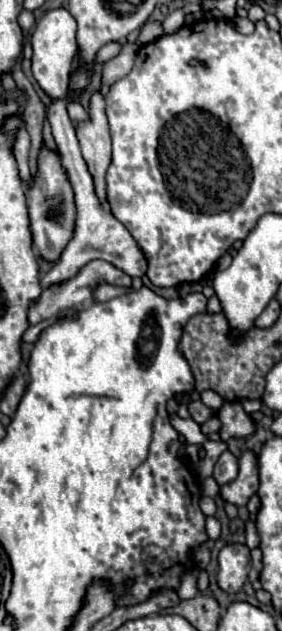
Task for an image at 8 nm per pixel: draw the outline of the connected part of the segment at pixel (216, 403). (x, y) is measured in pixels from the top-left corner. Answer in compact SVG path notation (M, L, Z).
M202 391L202 393L200 393L200 399L202 399L202 403L204 403L208 409L212 409L214 413L218 413L218 411L222 409L222 405L224 405L224 399L218 397L218 393Z

